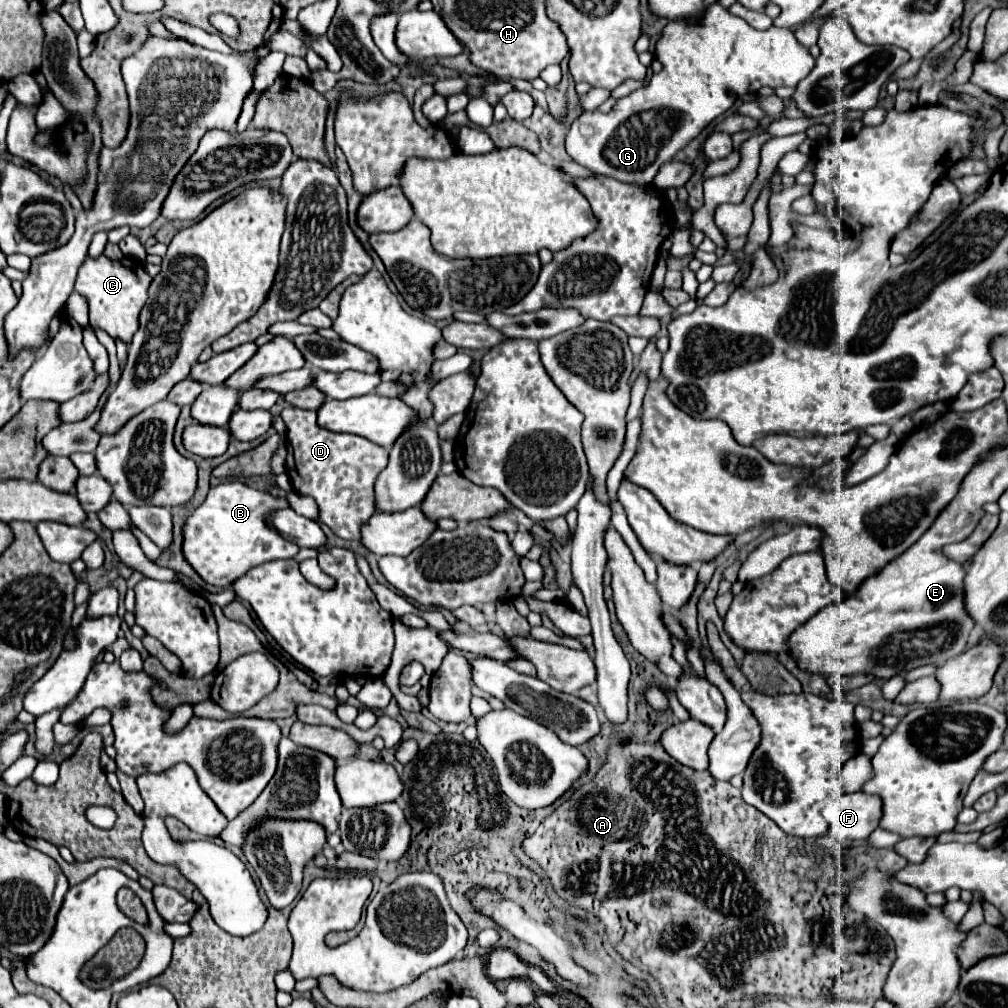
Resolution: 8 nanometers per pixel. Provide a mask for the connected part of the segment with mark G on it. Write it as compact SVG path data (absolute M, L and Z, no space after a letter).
M712 3L712 7L704 11L704 19L700 19L696 27L684 27L680 19L670 21L656 43L654 57L662 63L662 71L654 73L646 87L618 99L610 113L584 111L570 125L566 135L566 151L576 163L596 175L614 177L624 183L650 185L660 165L670 161L680 149L696 139L716 117L724 115L740 95L756 93L760 87L796 87L816 63L808 47L798 43L790 29L770 27L766 31L758 31L744 19L730 15L718 3Z

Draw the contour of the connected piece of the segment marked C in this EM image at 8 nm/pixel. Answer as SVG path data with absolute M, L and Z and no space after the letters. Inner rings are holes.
M104 255L96 259L86 259L78 271L76 291L84 295L90 309L90 325L106 331L112 339L122 339L124 343L132 341L132 335L140 327L140 311L148 299L148 287L152 277L144 271L144 265L136 259L124 257L122 261L112 261Z

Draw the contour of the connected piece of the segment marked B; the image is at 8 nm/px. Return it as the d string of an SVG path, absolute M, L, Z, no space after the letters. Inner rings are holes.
M224 481L210 489L206 501L184 521L182 555L190 567L214 587L228 587L252 567L274 559L292 559L298 545L280 537L264 523L264 515L272 509L288 507L286 499L246 487L242 481Z

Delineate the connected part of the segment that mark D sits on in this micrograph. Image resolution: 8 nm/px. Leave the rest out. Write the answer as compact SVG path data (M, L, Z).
M286 407L282 411L282 419L288 427L286 433L286 473L292 479L292 487L300 495L314 497L318 503L318 519L328 525L342 539L360 539L360 525L368 519L368 515L376 513L376 479L380 471L388 463L388 449L380 447L364 437L356 437L350 433L332 433L322 427L316 427L316 411L304 411L298 407Z

